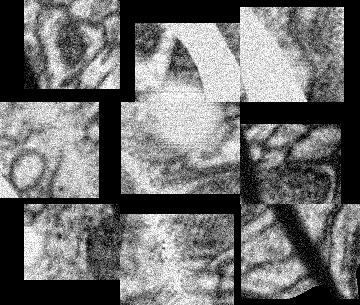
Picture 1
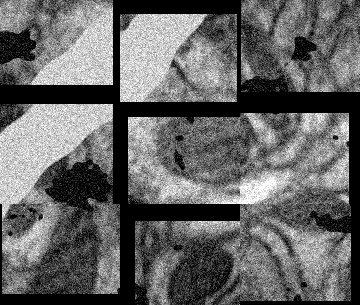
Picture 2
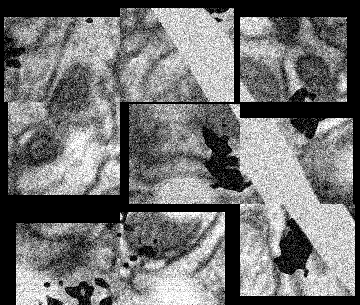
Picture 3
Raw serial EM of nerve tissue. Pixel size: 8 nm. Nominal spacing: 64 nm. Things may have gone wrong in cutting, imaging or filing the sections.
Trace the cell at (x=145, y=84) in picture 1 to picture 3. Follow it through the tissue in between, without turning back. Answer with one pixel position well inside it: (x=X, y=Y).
(x=56, y=164)

